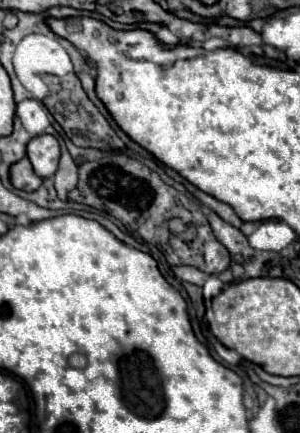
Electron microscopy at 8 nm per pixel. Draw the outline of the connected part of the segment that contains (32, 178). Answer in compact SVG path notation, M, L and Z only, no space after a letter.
M25 157L19 163L11 165L11 183L17 189L23 189L23 191L35 191L35 189L39 189L39 185L43 183L43 179L35 175L29 159Z

